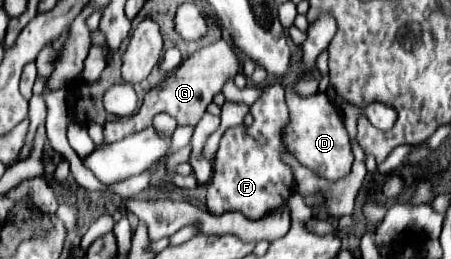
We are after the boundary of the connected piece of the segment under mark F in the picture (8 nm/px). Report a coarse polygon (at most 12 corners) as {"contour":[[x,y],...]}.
{"contour":[[283,86],[227,128],[207,208],[261,218],[293,194]]}

